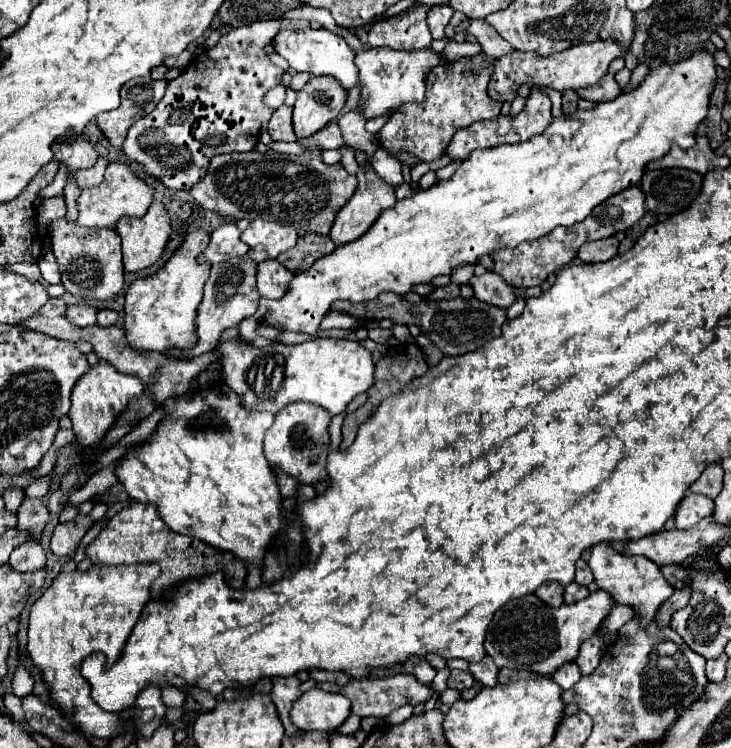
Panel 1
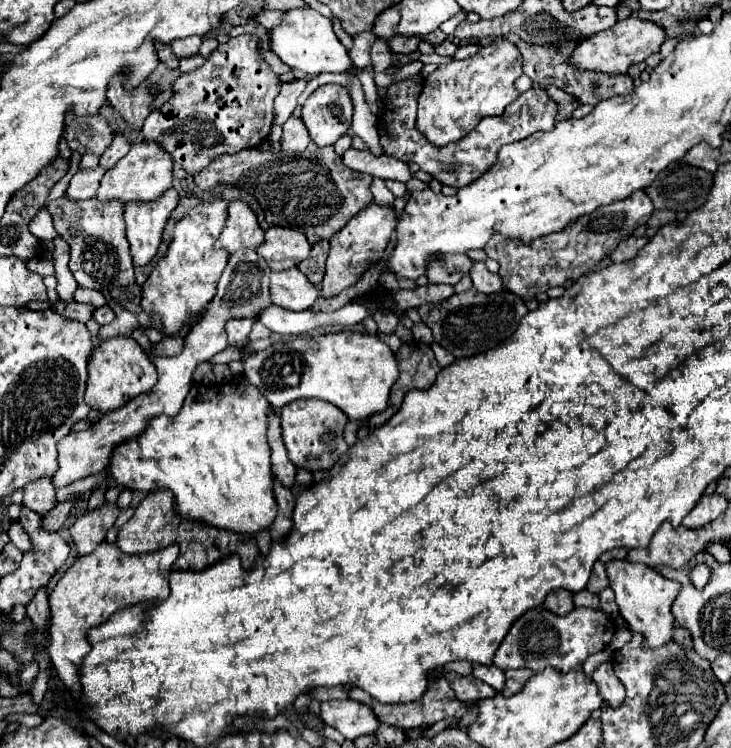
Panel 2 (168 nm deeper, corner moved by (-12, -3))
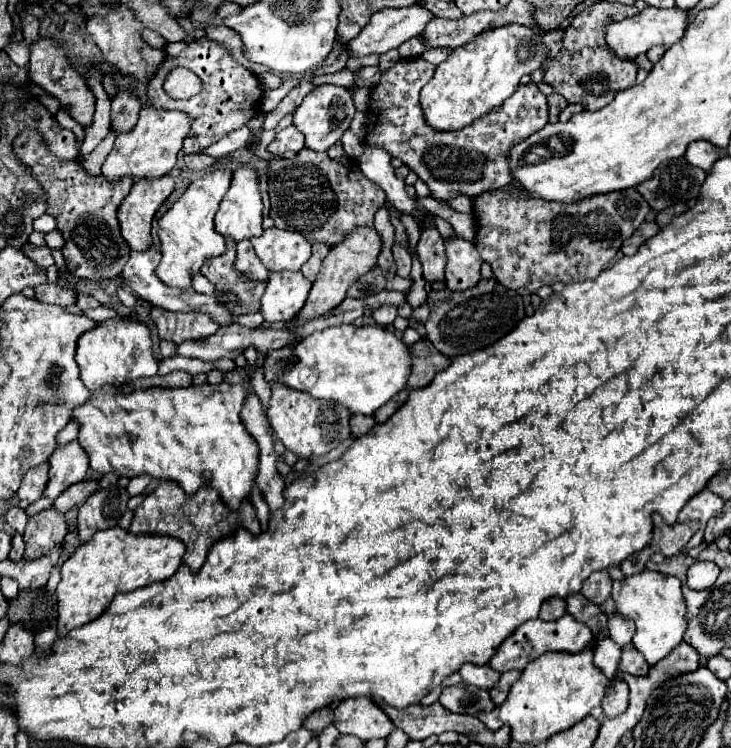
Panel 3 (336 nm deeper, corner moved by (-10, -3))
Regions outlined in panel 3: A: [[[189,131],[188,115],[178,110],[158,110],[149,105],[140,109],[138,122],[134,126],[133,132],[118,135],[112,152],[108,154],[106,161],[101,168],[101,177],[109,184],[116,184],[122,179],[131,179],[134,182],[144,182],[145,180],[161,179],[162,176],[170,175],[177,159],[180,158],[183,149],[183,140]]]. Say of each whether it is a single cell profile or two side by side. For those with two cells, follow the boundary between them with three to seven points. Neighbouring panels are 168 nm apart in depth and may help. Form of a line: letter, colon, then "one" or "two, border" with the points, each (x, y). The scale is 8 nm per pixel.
A: one

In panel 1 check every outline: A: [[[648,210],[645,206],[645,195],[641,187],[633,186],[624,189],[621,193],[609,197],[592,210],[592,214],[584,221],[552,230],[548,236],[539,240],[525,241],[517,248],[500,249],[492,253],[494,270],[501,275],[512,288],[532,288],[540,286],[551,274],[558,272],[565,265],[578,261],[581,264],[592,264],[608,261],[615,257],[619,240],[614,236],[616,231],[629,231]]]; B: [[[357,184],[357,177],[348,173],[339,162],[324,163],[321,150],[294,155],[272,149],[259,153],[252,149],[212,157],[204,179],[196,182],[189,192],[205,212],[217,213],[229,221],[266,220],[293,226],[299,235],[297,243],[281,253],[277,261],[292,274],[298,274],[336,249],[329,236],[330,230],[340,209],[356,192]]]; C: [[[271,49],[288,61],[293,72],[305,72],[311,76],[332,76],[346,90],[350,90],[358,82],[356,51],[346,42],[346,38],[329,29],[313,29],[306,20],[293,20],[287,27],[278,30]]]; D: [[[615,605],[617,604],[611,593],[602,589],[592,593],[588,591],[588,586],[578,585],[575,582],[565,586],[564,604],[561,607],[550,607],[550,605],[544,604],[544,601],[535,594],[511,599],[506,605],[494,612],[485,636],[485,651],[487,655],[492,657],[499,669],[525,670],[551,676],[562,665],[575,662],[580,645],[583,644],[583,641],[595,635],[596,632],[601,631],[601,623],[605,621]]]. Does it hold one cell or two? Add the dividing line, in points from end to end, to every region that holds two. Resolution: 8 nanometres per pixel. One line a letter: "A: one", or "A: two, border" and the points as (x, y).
A: two, border (612, 236), (586, 241), (577, 250), (576, 260)
B: two, border (328, 235), (309, 231), (299, 236)
C: one
D: two, border (590, 592), (575, 602), (564, 604)

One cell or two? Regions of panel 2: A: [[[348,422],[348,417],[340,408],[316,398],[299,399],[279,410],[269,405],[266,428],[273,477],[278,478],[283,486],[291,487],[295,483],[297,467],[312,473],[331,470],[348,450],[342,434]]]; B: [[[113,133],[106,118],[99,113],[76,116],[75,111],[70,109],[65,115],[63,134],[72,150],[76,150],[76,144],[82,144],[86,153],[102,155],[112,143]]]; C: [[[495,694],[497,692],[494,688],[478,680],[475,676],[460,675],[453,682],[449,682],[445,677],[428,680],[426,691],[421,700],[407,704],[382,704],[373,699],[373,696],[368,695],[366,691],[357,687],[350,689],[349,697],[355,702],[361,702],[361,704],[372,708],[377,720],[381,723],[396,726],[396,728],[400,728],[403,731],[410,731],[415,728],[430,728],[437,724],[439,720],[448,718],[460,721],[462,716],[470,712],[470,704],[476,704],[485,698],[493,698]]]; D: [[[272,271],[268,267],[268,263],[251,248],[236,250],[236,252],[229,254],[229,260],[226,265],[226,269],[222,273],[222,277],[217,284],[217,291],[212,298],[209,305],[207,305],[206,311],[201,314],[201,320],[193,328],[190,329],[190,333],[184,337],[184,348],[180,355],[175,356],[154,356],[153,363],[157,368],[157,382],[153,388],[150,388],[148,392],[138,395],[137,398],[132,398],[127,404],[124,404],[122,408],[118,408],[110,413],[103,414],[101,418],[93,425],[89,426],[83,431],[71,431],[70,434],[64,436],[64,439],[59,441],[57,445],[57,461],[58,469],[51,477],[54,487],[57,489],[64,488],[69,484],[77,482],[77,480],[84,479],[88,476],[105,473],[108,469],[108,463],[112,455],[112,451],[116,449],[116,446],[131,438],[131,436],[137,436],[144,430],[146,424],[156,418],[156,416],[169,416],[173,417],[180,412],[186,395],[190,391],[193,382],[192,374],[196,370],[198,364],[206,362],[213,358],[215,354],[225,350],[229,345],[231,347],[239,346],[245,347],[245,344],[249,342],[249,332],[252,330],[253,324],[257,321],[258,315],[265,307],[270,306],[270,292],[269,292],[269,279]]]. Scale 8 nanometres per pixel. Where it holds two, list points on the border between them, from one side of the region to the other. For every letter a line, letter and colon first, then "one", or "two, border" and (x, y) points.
A: two, border (278, 410), (281, 439), (289, 459), (296, 467)
B: one
C: two, border (450, 682), (449, 685), (455, 697), (469, 705)
D: two, border (254, 321), (251, 318), (231, 318), (224, 325), (224, 331), (229, 344)

